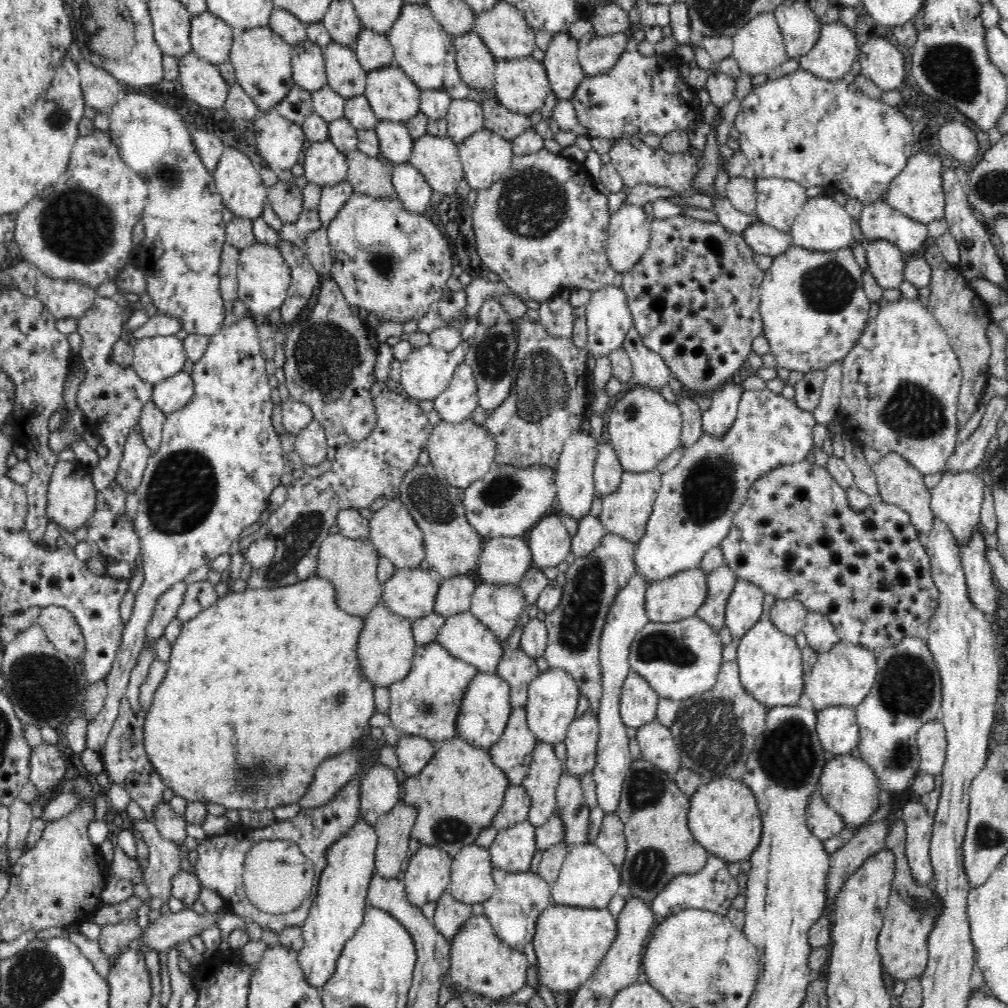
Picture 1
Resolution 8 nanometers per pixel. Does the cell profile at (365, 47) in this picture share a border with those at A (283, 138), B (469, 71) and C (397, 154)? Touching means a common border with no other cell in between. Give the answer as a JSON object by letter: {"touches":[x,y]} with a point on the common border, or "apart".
{"A":"apart","B":"apart","C":"apart"}

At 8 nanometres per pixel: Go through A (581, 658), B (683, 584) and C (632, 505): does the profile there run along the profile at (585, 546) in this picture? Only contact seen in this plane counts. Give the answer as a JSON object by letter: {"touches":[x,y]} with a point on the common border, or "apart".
{"A":{"touches":[594,549]},"B":"apart","C":{"touches":[602,524]}}

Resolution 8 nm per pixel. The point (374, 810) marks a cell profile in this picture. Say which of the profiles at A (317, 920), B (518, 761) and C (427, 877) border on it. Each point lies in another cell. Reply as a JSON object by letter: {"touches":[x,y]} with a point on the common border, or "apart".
{"A":{"touches":[365,820]},"B":"apart","C":"apart"}

